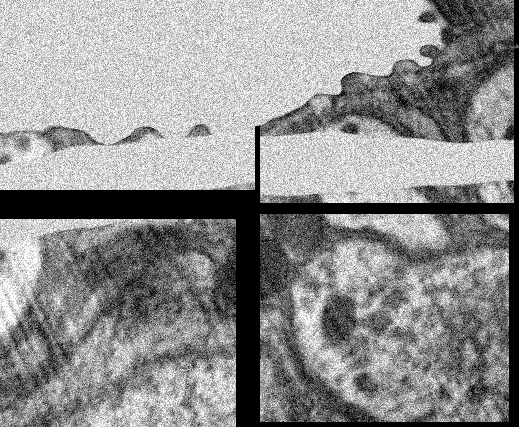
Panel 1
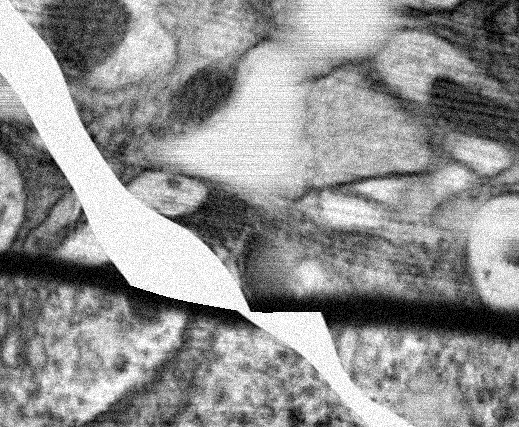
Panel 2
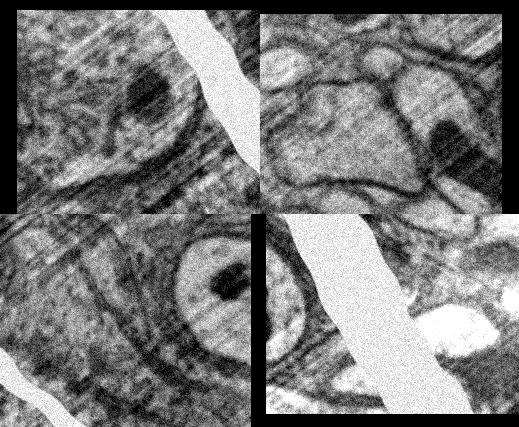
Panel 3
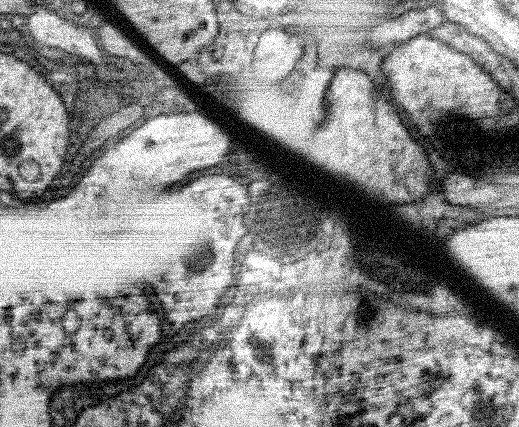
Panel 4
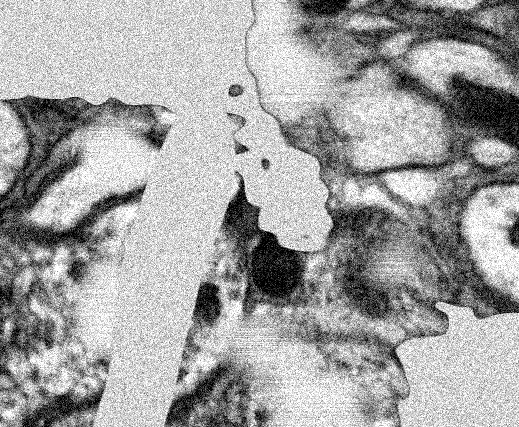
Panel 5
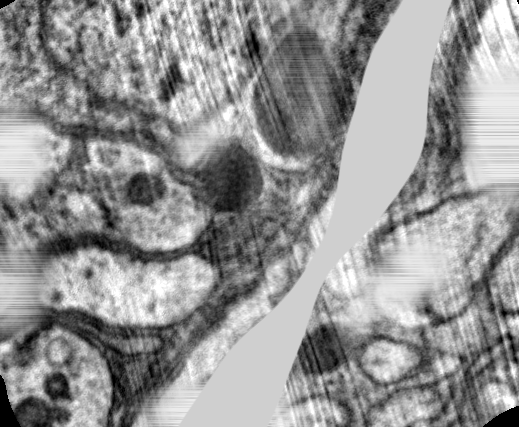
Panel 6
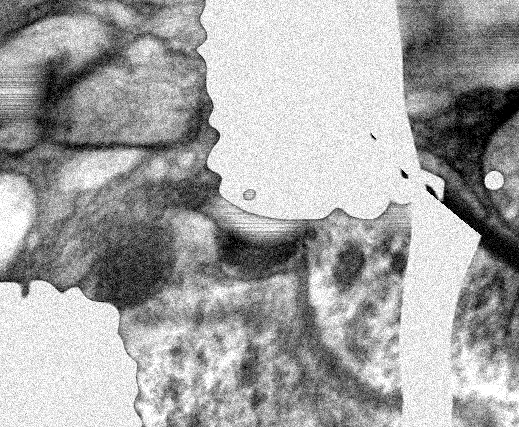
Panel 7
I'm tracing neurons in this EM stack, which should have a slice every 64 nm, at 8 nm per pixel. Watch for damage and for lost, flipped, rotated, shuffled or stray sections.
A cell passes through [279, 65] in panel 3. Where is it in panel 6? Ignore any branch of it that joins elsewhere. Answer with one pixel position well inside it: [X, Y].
[386, 361]

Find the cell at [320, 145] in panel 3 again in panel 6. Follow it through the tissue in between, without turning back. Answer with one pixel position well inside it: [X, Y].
[451, 246]

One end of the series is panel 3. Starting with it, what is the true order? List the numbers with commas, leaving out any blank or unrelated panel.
3, 2, 1, 5, 7, 4, 6

